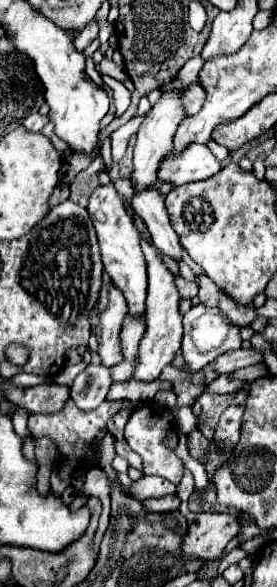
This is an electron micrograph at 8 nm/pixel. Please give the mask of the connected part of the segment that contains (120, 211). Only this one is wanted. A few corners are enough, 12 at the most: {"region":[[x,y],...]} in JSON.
{"region":[[113,184],[97,186],[87,212],[105,272],[129,314],[145,312],[141,234]]}

